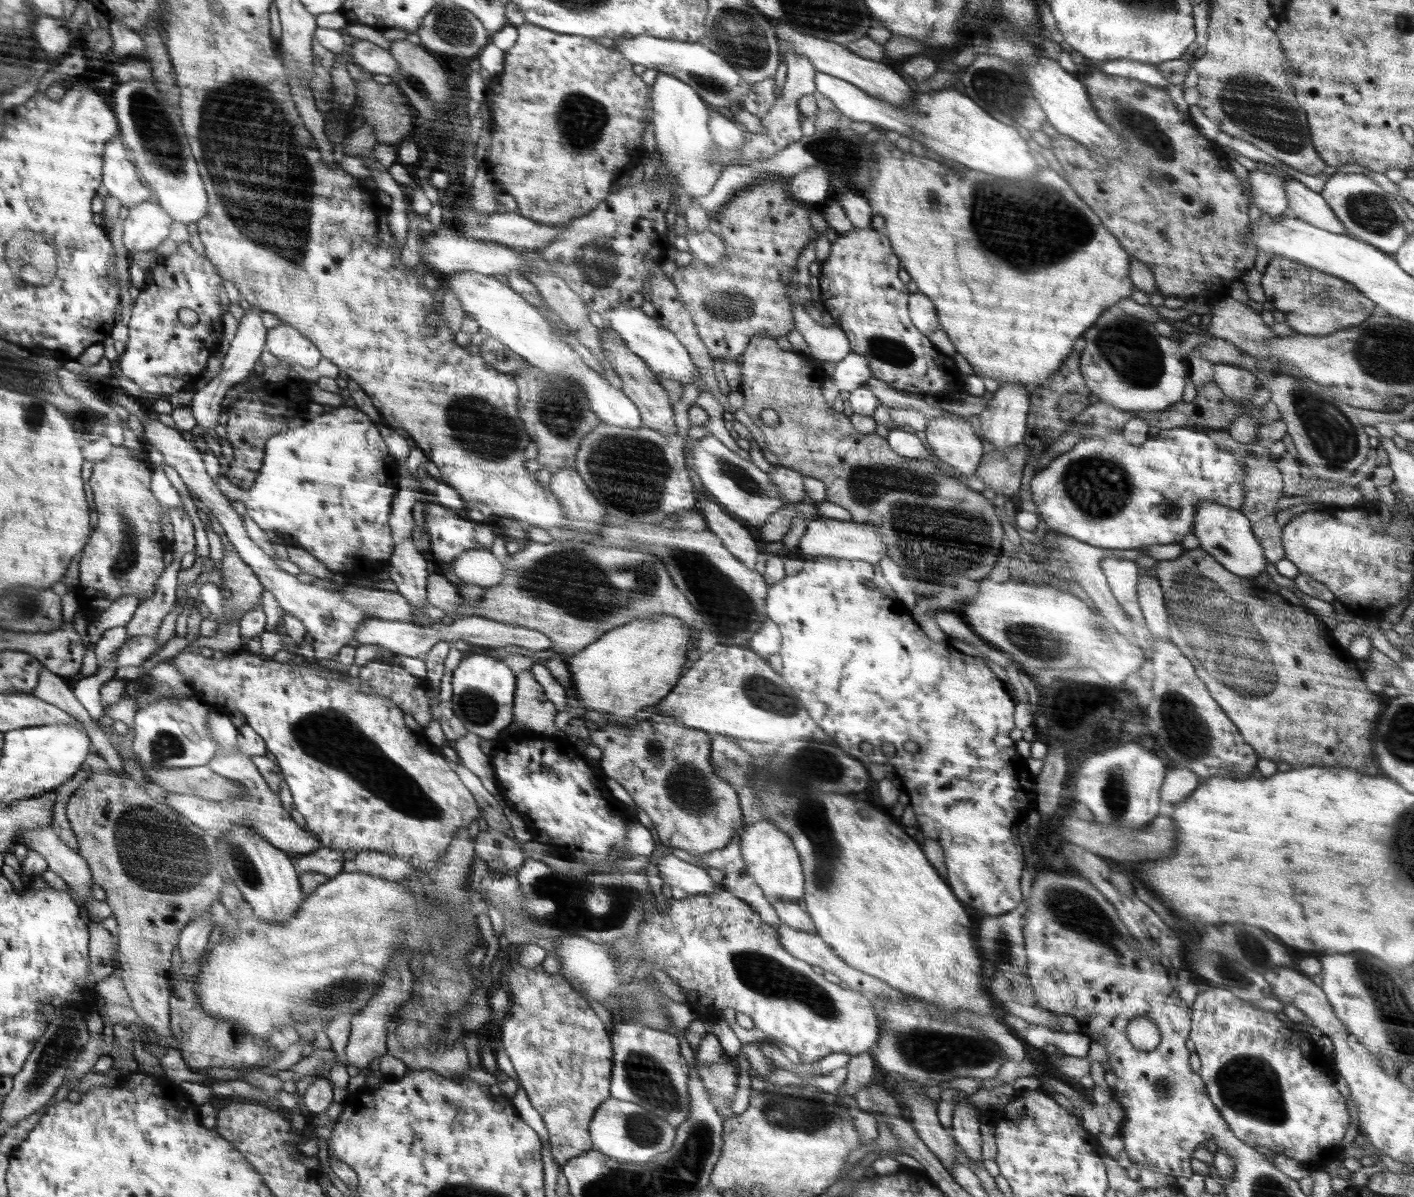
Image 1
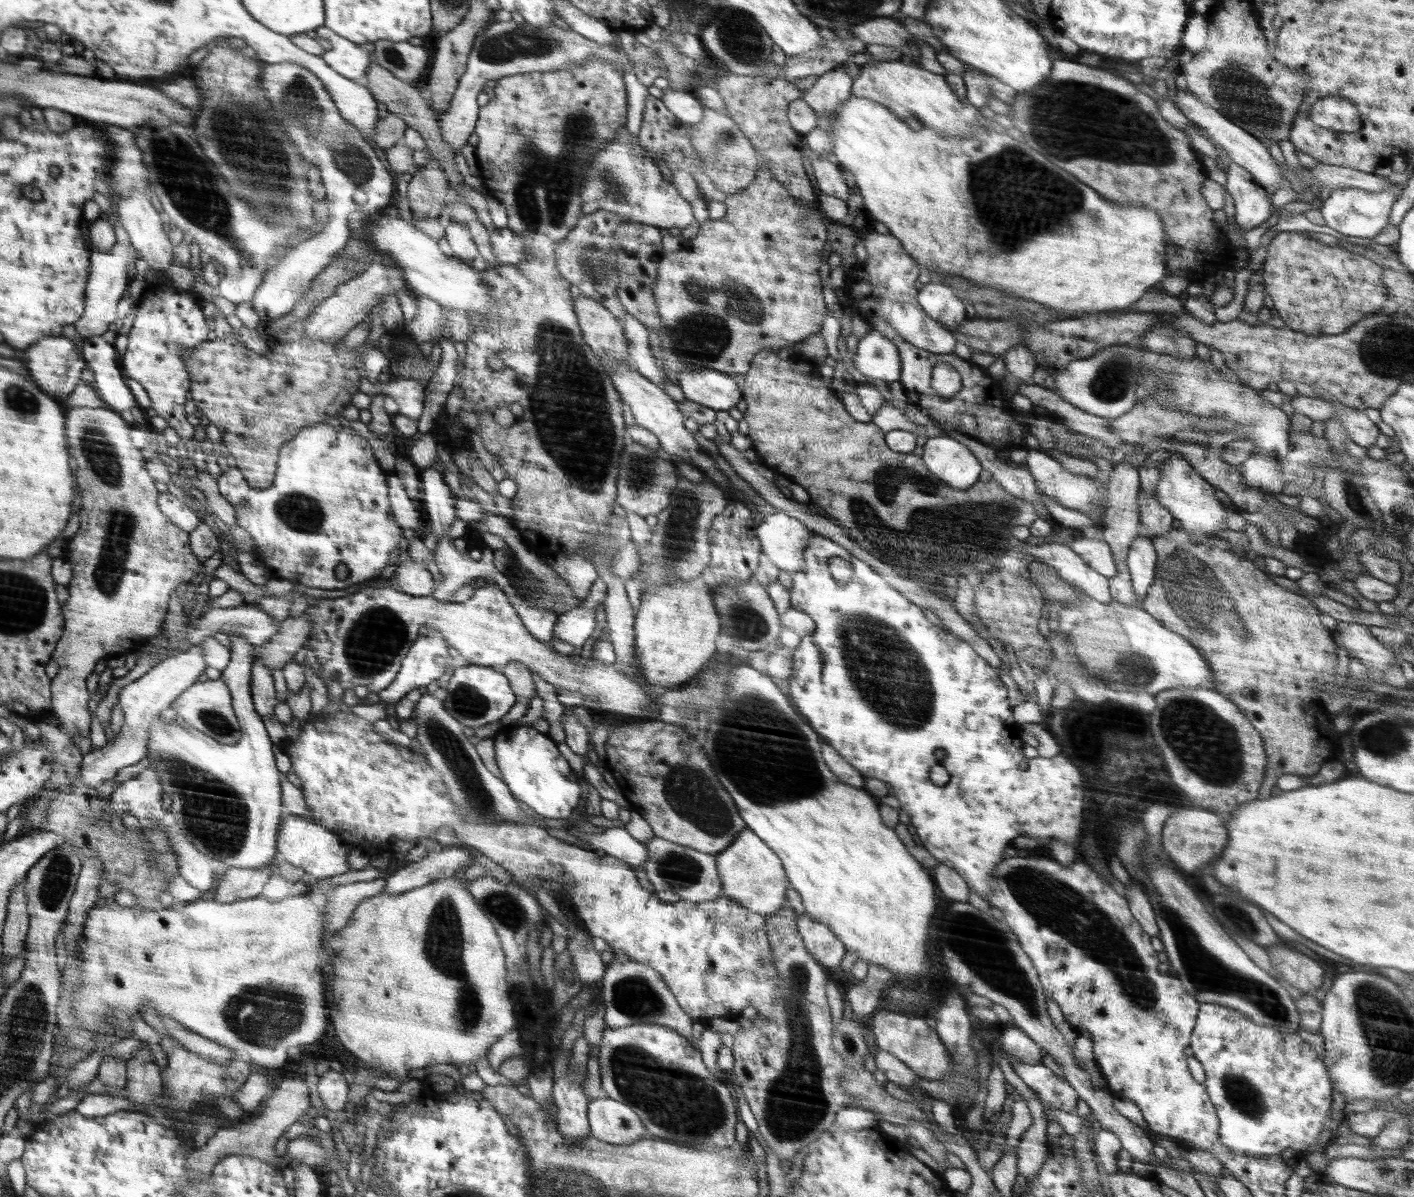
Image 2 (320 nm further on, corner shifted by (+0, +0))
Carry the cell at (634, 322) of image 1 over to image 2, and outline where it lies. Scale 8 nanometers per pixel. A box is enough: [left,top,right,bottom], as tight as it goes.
[674,369,742,410]

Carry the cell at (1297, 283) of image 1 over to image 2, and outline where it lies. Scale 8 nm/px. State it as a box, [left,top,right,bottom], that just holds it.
[1260,231,1388,337]

